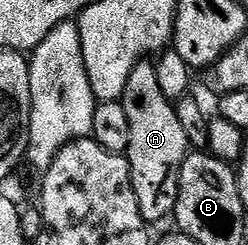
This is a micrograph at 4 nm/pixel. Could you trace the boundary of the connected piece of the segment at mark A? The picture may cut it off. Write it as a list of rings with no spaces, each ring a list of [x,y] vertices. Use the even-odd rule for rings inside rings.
[[[142,60],[130,72],[119,102],[126,108],[126,121],[130,124],[130,142],[126,157],[130,164],[134,196],[138,196],[138,208],[145,223],[160,222],[176,209],[176,193],[180,187],[180,169],[190,153],[186,131],[178,121],[173,99],[162,96],[162,84],[158,84],[158,74],[151,61]]]

